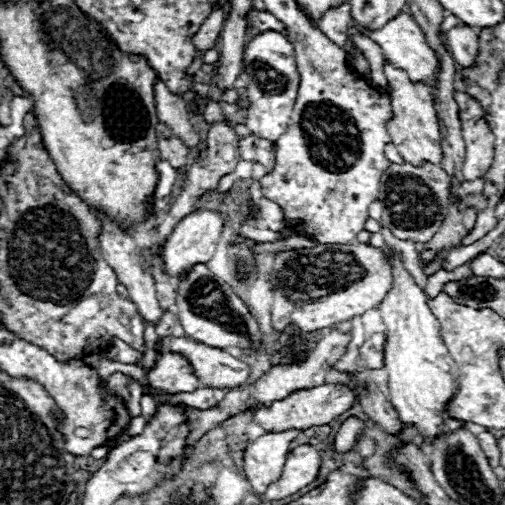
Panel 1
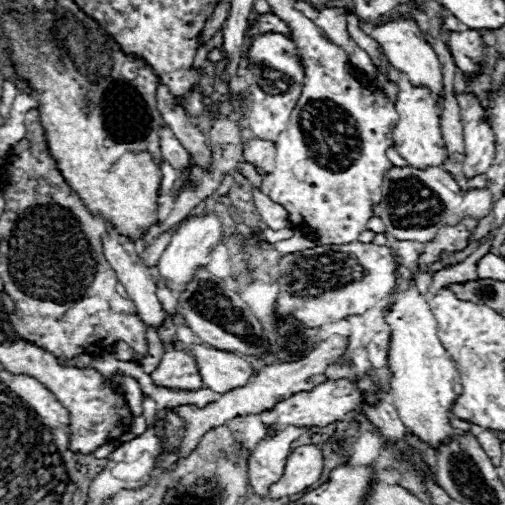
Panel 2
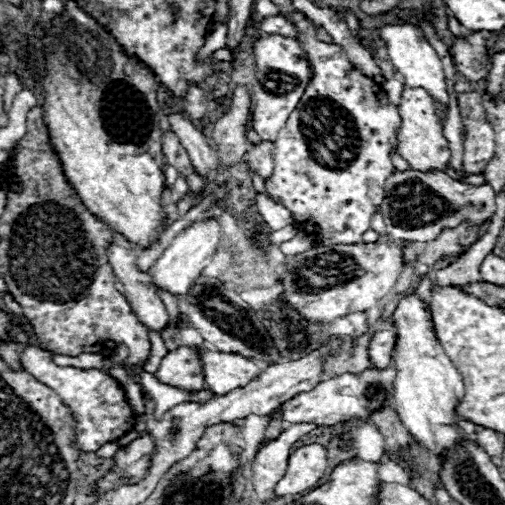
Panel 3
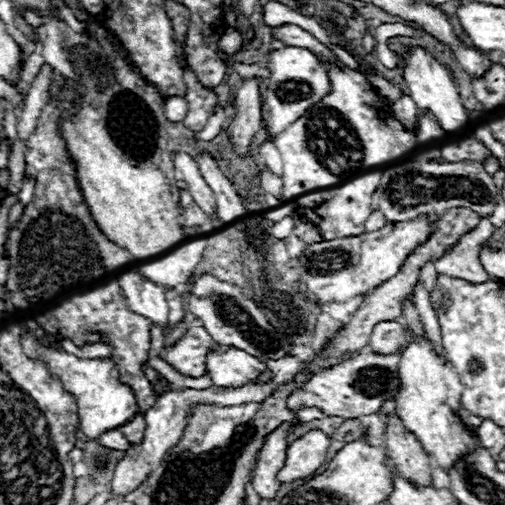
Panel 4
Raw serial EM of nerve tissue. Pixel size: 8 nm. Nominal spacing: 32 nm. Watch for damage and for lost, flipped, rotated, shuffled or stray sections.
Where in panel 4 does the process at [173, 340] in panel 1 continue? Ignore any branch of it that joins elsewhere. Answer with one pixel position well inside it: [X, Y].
[234, 368]

